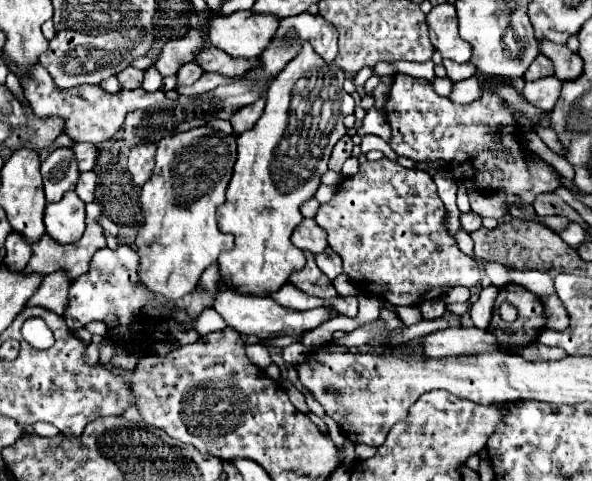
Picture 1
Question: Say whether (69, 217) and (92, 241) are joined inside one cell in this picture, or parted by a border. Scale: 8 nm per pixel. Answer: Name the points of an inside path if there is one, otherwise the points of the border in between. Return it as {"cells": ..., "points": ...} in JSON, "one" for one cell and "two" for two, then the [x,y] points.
{"cells":"two","points":[[46,235],[50,236],[53,240],[56,240],[57,244],[67,245],[75,244],[75,242],[78,242],[83,237],[86,228],[85,204]]}

